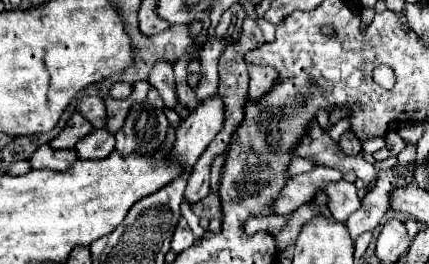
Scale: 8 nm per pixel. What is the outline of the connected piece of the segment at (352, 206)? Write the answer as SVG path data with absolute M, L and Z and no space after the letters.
M345 180L329 182L327 186L319 188L317 192L323 192L327 196L327 208L331 210L331 216L339 222L345 222L361 206L355 184L345 182Z

